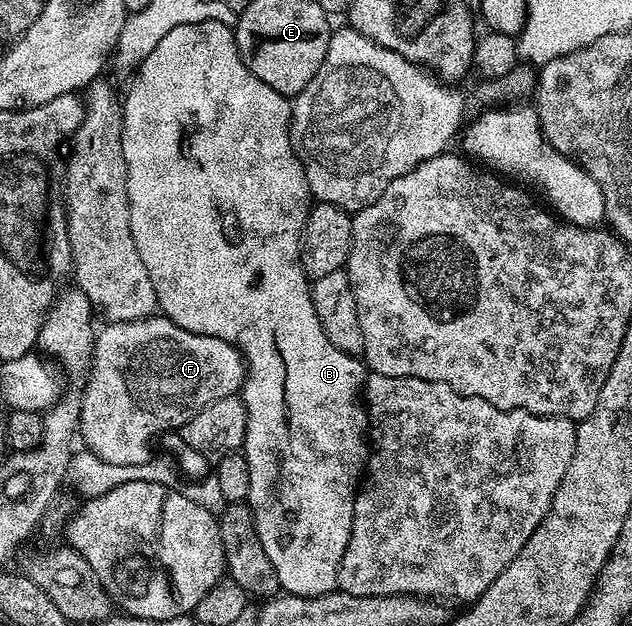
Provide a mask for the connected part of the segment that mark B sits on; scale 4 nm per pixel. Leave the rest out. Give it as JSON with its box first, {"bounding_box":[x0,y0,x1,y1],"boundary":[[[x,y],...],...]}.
{"bounding_box":[120,20,370,597],"boundary":[[[217,20],[178,25],[172,29],[155,46],[154,51],[141,61],[126,88],[128,96],[122,99],[120,140],[128,170],[130,233],[134,233],[134,245],[138,245],[138,257],[142,257],[146,273],[150,273],[159,310],[164,318],[174,321],[174,325],[195,335],[218,337],[233,343],[243,355],[246,364],[242,388],[242,398],[246,405],[246,437],[242,454],[246,465],[250,465],[250,493],[246,502],[256,522],[258,541],[262,541],[262,549],[266,549],[266,557],[270,557],[274,564],[281,588],[287,594],[309,597],[329,595],[338,587],[338,569],[346,553],[354,521],[356,492],[370,454],[368,412],[362,398],[366,367],[357,356],[347,355],[332,344],[322,329],[322,321],[318,321],[318,313],[314,313],[312,284],[300,256],[300,242],[304,236],[308,208],[313,206],[314,200],[308,192],[303,162],[292,147],[292,103],[289,96],[270,89],[266,81],[258,81],[258,77],[250,73],[236,48],[233,28],[219,24]]]}

